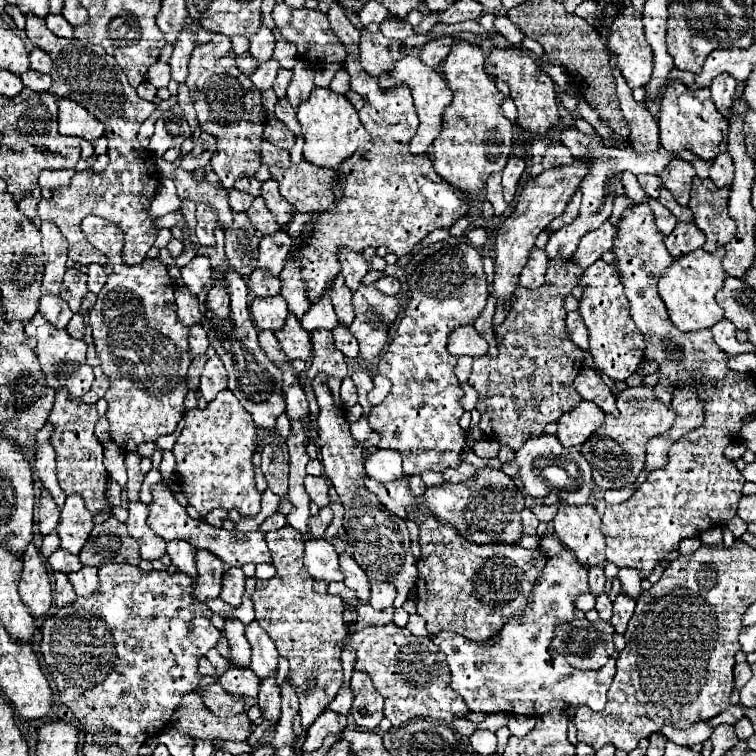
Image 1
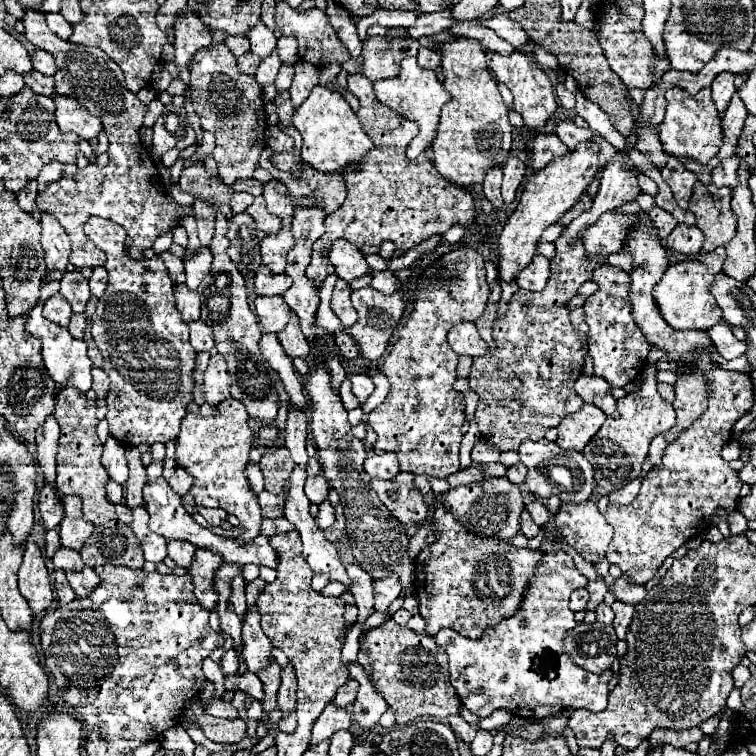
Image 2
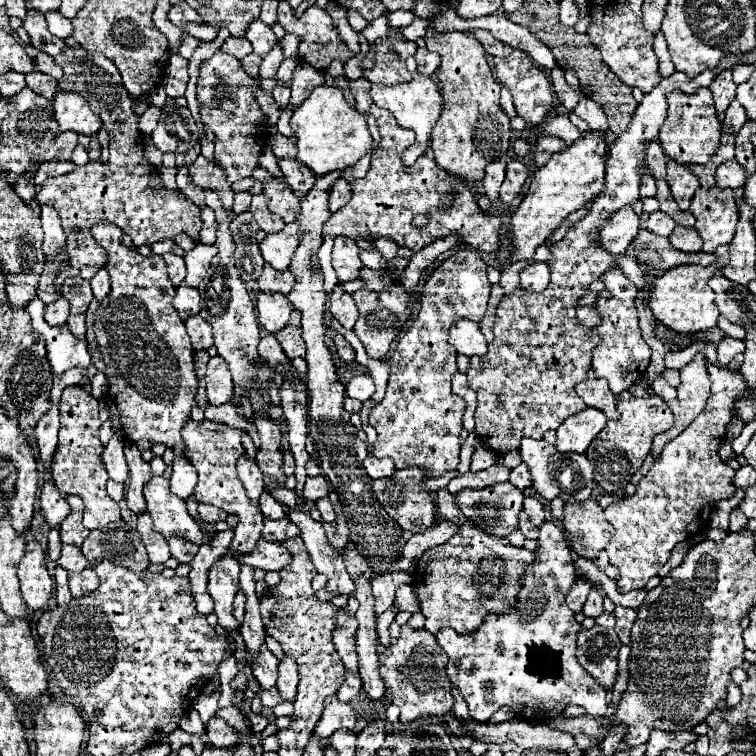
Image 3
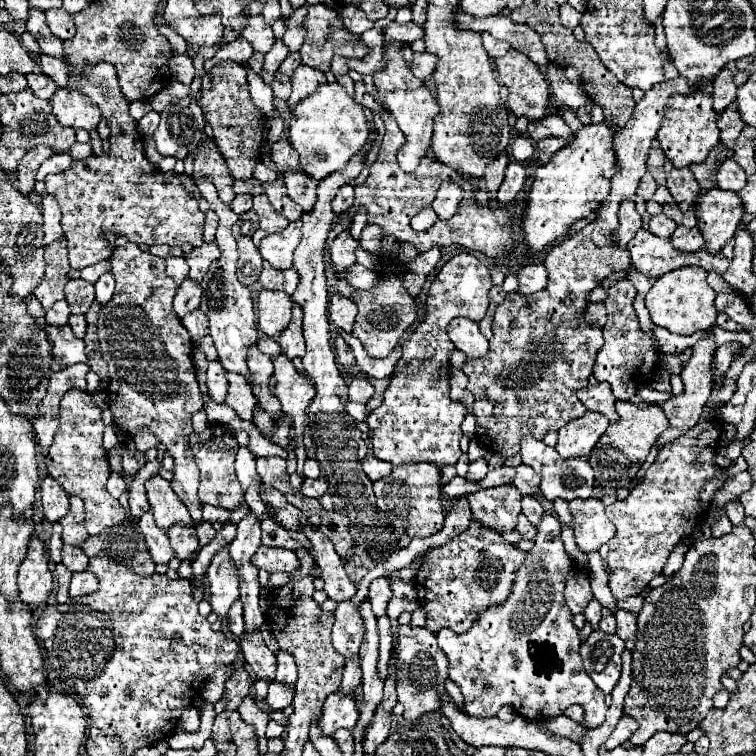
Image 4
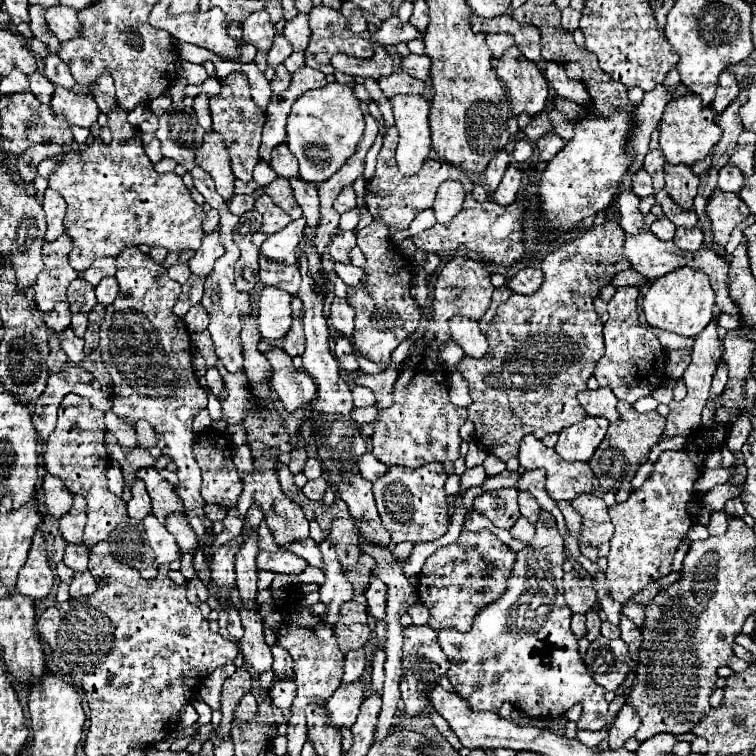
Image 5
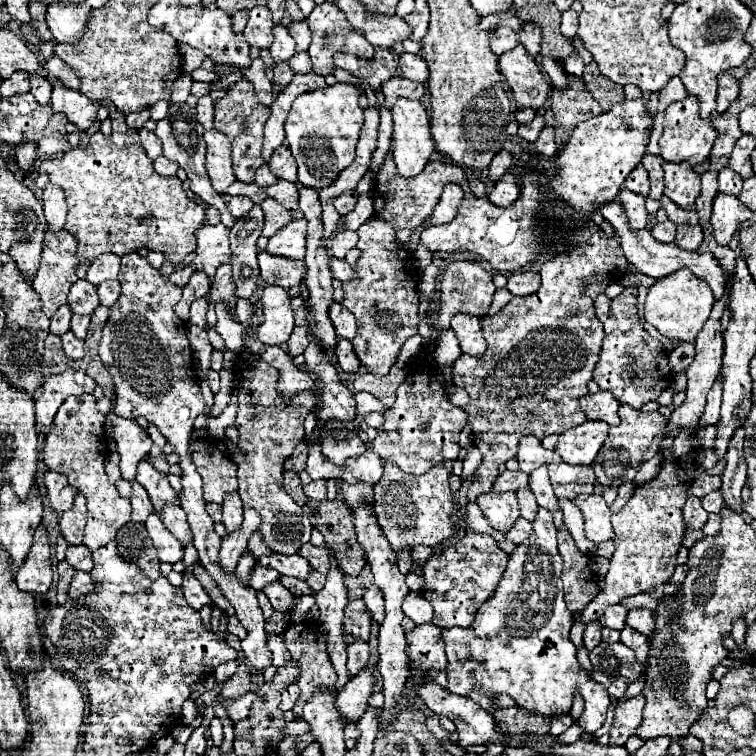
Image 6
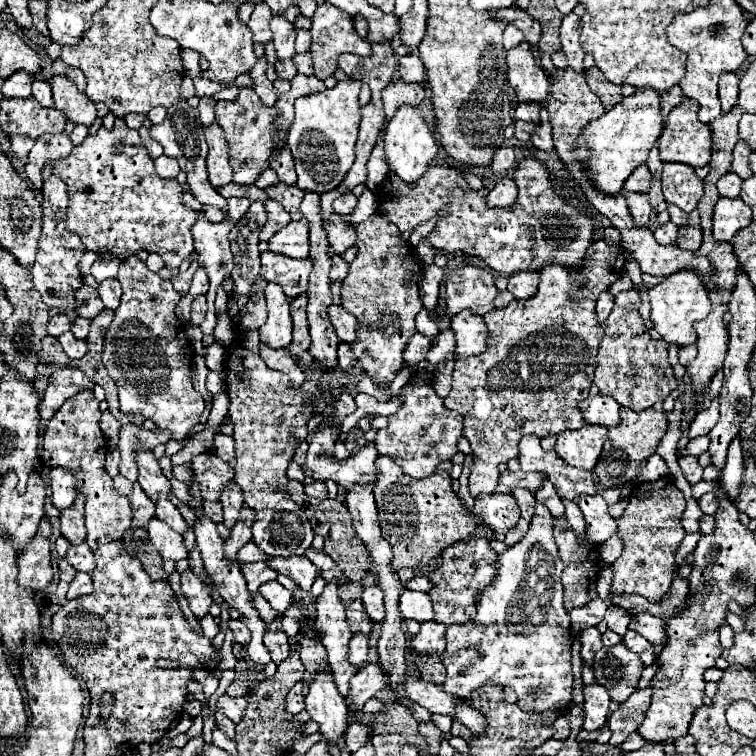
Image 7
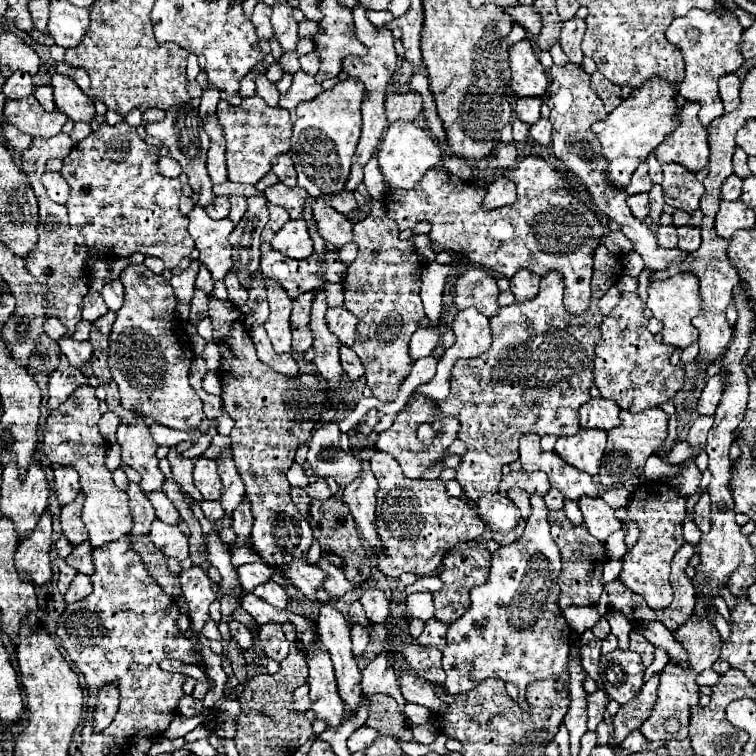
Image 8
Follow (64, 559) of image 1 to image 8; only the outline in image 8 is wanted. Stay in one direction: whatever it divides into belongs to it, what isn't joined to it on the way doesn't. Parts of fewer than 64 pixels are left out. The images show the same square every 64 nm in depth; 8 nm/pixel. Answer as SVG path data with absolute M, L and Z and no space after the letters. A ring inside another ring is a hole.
M84 542L84 544L80 544L80 546L74 546L74 550L72 550L72 554L66 558L66 562L68 562L74 570L90 576L90 574L94 572L92 548L90 548L90 544Z

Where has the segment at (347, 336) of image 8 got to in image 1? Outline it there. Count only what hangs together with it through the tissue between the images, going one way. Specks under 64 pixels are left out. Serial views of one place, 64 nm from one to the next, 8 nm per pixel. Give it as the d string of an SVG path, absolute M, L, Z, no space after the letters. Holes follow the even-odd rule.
M338 274L336 280L334 280L334 288L330 292L330 298L332 298L332 306L336 310L336 316L338 320L344 324L344 326L350 326L352 320L354 320L354 308L352 308L352 292L350 288L344 284L344 278Z

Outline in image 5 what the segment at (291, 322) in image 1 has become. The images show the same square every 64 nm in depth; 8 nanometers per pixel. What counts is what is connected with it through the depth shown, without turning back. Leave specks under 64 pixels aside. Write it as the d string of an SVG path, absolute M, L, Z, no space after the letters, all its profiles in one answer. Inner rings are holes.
M294 298L292 300L292 325L290 330L288 330L288 334L284 336L284 340L282 340L282 348L286 350L286 354L288 356L302 356L305 351L305 335L303 330L302 316L303 313L303 304L298 300L298 298Z

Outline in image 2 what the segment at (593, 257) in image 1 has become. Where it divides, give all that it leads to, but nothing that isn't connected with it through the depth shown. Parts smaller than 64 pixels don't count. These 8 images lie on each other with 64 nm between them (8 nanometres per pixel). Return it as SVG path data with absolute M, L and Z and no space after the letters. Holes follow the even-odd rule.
M606 212L600 220L584 232L582 244L588 256L608 256L620 252L628 228L636 222L636 216L622 216L616 212Z

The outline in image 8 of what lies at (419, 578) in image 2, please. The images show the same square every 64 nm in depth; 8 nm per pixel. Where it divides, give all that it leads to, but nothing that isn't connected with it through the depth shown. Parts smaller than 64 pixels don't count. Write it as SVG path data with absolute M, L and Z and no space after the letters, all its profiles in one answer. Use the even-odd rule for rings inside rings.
M464 542L464 544L458 544L456 548L448 550L448 556L444 556L442 568L438 574L438 578L444 582L444 586L432 594L434 606L436 606L436 618L440 622L452 624L468 610L468 604L470 604L468 592L472 588L476 588L478 584L484 584L484 580L488 578L490 560L492 560L492 554L486 550L486 546L482 542Z

